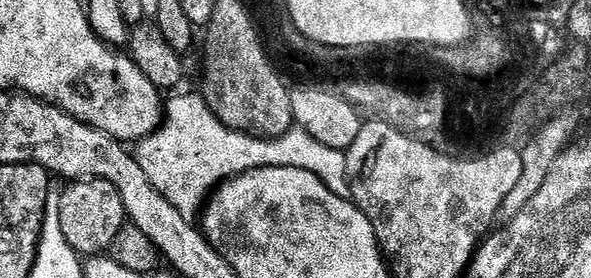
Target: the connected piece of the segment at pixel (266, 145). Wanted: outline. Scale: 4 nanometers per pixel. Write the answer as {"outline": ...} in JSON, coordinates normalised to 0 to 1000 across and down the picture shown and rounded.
{"outline":[[[338,338],[328,345],[293,345],[277,363],[276,428],[272,457],[264,460],[254,489],[230,507],[228,558],[235,597],[242,597],[242,626],[303,755],[303,770],[321,784],[332,781],[345,752],[352,716],[362,687],[374,673],[382,647],[396,633],[409,633],[413,619],[423,619],[433,604],[504,604],[533,626],[547,658],[560,680],[569,705],[591,705],[591,644],[587,640],[587,597],[579,550],[563,547],[560,525],[547,525],[547,511],[533,511],[526,482],[508,468],[481,475],[477,489],[421,489],[416,475],[391,468],[350,381],[347,349]]]}

